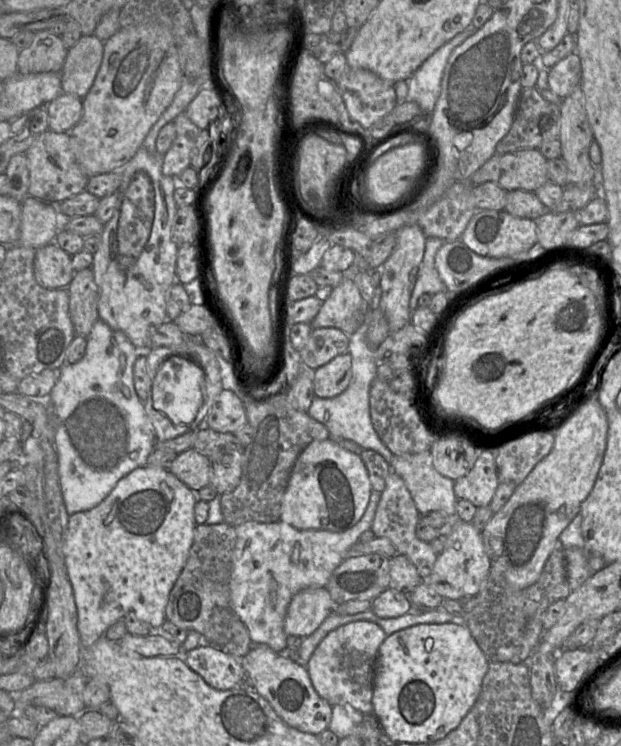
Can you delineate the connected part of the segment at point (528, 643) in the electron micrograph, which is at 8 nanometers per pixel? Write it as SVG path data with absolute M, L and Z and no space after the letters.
M558 540L543 567L540 577L529 587L516 589L510 586L502 573L491 567L482 589L476 595L475 607L463 614L464 625L468 627L472 637L489 662L523 663L531 656L541 641L544 632L542 626L543 613L552 603L559 599L566 599L570 592L565 564L565 548Z

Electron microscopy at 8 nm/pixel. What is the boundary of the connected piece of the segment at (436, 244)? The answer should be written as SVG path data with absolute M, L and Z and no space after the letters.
M426 238L424 256L409 301L411 314L418 307L418 299L423 293L434 295L448 291L435 266L436 253L444 243L445 241L441 238Z

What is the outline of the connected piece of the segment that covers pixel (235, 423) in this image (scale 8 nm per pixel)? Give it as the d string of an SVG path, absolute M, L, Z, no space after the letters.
M223 389L208 411L204 426L220 433L234 433L246 423L240 397L232 390Z

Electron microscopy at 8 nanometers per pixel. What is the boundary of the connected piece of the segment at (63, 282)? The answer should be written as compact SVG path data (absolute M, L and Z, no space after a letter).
M54 241L36 250L34 274L39 285L47 289L67 288L74 276L72 255Z

